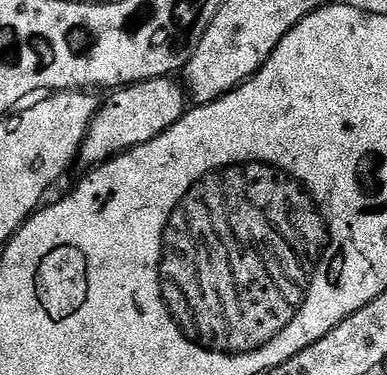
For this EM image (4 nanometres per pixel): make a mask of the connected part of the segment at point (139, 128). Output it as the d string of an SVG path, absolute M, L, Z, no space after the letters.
M172 77L146 79L142 83L125 85L123 89L115 90L109 97L112 98L105 105L103 102L97 108L96 118L90 123L88 134L84 136L84 142L80 145L78 161L79 164L84 164L84 167L102 165L128 149L137 149L142 143L150 143L154 139L158 139L158 135L162 135L170 126L178 123L178 119L182 119L186 112L186 104L184 105L186 90L179 80Z

